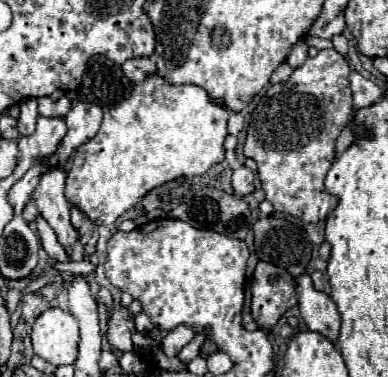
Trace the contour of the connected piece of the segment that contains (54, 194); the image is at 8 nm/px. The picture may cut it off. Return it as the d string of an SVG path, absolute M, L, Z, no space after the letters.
M50 167L40 175L40 183L34 189L34 199L40 215L56 231L58 241L70 251L72 243L78 239L78 231L70 225L70 203L64 197L64 167Z

